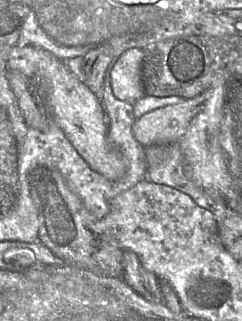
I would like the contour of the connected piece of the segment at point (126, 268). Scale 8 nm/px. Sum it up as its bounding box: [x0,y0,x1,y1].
[123,251,162,303]

